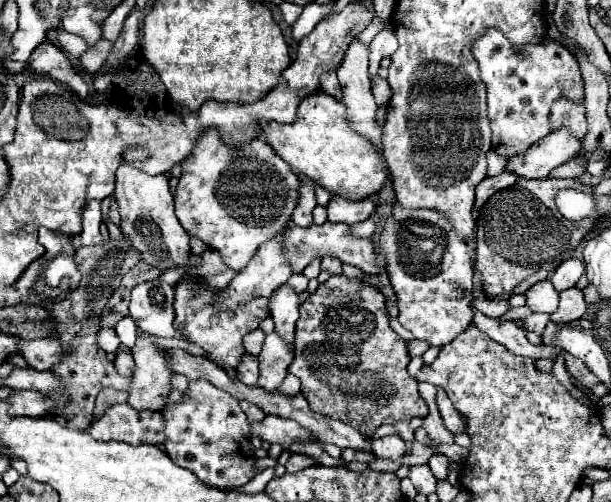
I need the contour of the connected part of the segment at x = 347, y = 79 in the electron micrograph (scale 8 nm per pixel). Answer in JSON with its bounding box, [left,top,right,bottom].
[336,36,382,148]

